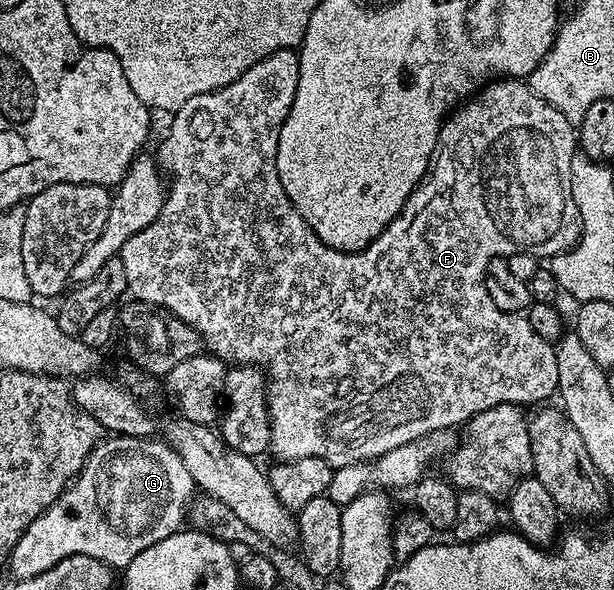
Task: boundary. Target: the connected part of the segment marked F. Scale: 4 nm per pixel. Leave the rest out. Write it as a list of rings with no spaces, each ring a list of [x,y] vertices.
[[[279,49],[271,53],[266,59],[254,63],[241,77],[234,79],[234,83],[230,83],[226,87],[215,89],[209,93],[194,95],[190,99],[186,99],[186,103],[182,103],[182,107],[171,114],[172,126],[169,127],[168,134],[165,135],[164,142],[160,145],[160,157],[158,156],[158,164],[161,170],[163,170],[165,174],[172,173],[172,181],[170,177],[170,184],[166,189],[164,206],[158,215],[158,219],[154,219],[154,223],[150,223],[150,227],[138,231],[136,235],[120,248],[118,254],[122,259],[122,267],[126,267],[128,293],[131,294],[135,300],[145,301],[151,305],[161,305],[164,309],[171,311],[178,319],[182,319],[188,325],[193,325],[200,333],[203,348],[207,350],[211,356],[219,357],[221,361],[231,363],[233,366],[255,365],[267,374],[270,380],[266,385],[266,400],[268,402],[268,416],[272,422],[270,453],[276,456],[273,458],[275,458],[277,462],[317,457],[333,467],[356,465],[359,461],[373,461],[375,457],[386,455],[386,451],[394,451],[394,447],[402,447],[411,441],[427,438],[429,435],[432,435],[427,433],[432,433],[435,429],[452,429],[455,425],[457,425],[457,427],[463,426],[474,415],[478,415],[482,411],[486,411],[495,405],[529,407],[528,405],[533,404],[532,406],[535,406],[537,403],[547,402],[544,401],[547,397],[555,398],[558,393],[558,359],[556,358],[555,344],[546,339],[542,339],[542,335],[538,335],[538,331],[534,331],[534,327],[530,327],[527,316],[518,313],[504,313],[498,307],[494,307],[494,299],[490,299],[490,291],[486,291],[486,267],[490,263],[490,259],[494,259],[495,257],[507,258],[512,253],[529,253],[538,259],[544,259],[544,257],[545,259],[551,259],[555,257],[556,254],[576,246],[576,240],[580,237],[580,212],[574,203],[572,188],[570,187],[572,159],[577,156],[578,153],[578,133],[574,125],[566,119],[565,115],[562,115],[560,111],[556,110],[554,106],[548,103],[546,99],[540,98],[523,80],[496,79],[491,83],[485,84],[483,89],[479,90],[471,99],[465,100],[463,104],[445,120],[444,124],[440,126],[440,143],[436,146],[430,172],[427,178],[420,182],[419,187],[408,196],[408,201],[404,204],[404,209],[384,228],[382,235],[378,235],[378,239],[374,239],[367,247],[361,249],[358,253],[343,253],[337,249],[331,249],[326,243],[322,243],[322,239],[318,239],[318,235],[314,235],[314,231],[310,231],[306,219],[302,219],[302,215],[298,215],[298,211],[290,203],[286,191],[282,191],[282,183],[278,179],[278,167],[276,166],[278,131],[282,131],[282,123],[286,123],[286,115],[294,103],[294,91],[298,91],[299,74],[299,52],[297,52],[296,49]]]

